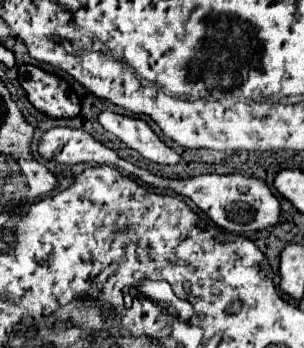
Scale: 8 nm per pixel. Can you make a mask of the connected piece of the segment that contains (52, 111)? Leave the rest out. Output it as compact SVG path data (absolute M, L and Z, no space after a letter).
M21 65L19 83L35 109L53 119L77 117L81 101L75 91L57 75L51 75L33 65Z

